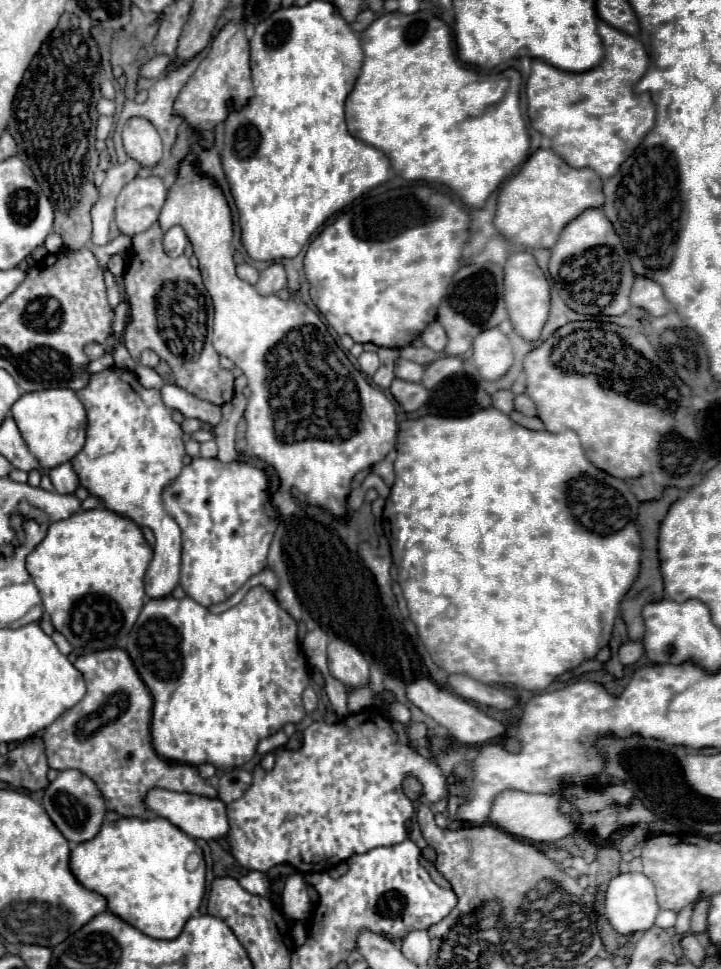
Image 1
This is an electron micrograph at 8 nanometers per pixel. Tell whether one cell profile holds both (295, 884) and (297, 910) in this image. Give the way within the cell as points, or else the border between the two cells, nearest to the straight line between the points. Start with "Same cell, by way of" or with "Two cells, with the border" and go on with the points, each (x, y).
Same cell, by way of (293, 903)

